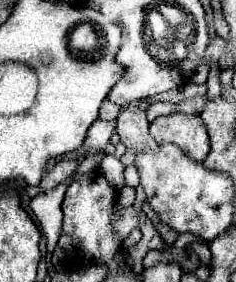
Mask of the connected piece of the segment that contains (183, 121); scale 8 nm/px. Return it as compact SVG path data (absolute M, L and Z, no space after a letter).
M164 115L150 123L150 135L158 143L178 145L190 159L202 161L210 151L206 125L200 115Z

